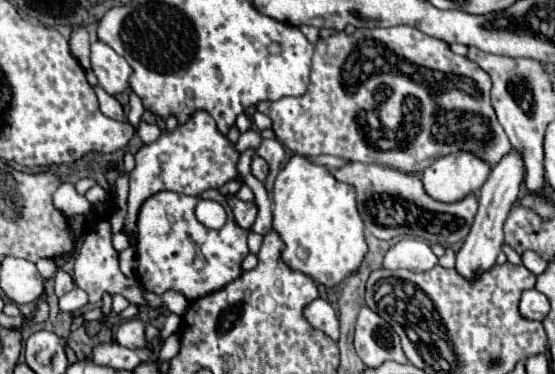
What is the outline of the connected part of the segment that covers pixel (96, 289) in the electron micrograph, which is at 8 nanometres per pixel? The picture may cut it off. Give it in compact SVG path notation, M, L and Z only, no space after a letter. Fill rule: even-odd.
M99 221L95 225L95 229L91 233L87 233L83 245L79 247L77 255L75 255L75 285L81 287L83 291L87 291L89 295L89 303L99 303L103 293L119 293L123 297L127 297L133 305L145 305L143 299L143 289L137 285L137 281L129 281L121 271L119 271L119 253L113 249L111 245L111 227L109 221Z

